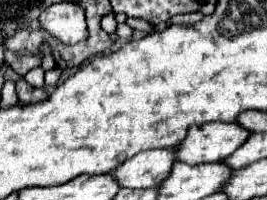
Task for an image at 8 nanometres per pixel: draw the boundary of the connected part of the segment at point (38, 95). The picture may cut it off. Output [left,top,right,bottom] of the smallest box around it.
[16,78,48,104]

